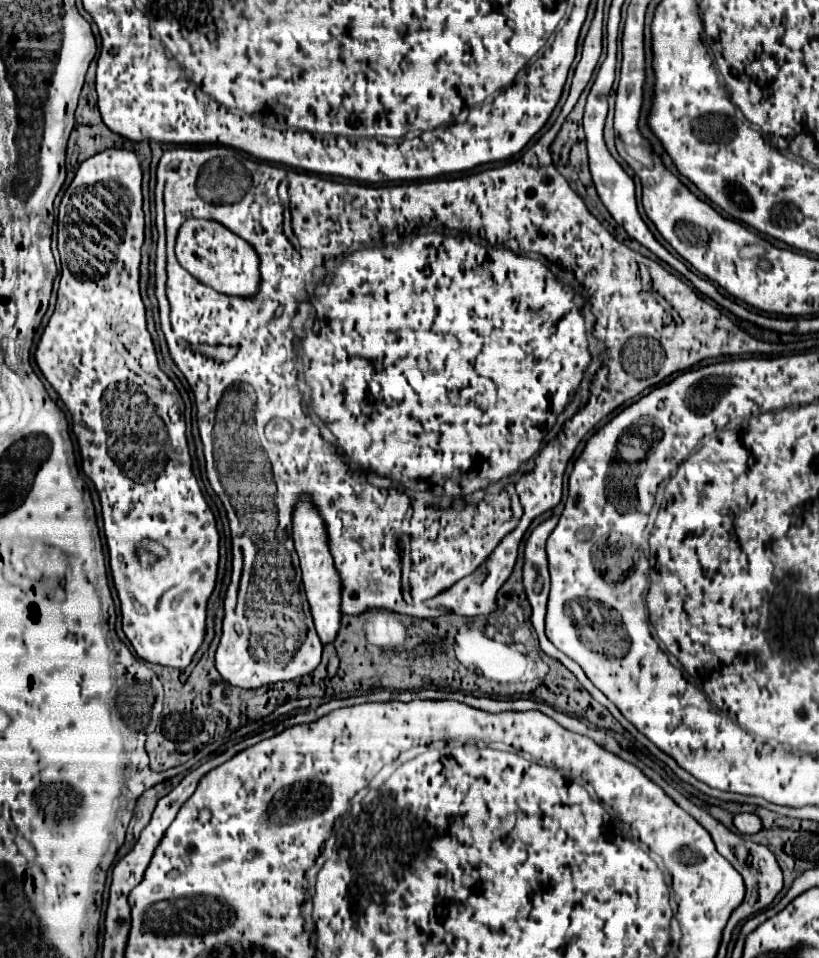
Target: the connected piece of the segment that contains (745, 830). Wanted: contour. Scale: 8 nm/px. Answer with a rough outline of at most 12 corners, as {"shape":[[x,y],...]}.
{"shape":[[740,813],[734,825],[742,835],[756,835],[762,831],[758,815]]}

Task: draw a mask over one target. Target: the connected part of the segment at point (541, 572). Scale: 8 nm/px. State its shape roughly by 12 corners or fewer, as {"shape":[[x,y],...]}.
{"shape":[[558,517],[542,521],[524,545],[522,583],[532,617],[546,615],[546,539]]}

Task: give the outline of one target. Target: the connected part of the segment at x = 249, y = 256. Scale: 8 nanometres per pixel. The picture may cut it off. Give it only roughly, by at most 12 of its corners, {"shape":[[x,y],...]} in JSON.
{"shape":[[188,219],[178,263],[234,297],[260,291],[256,249],[218,221]]}

